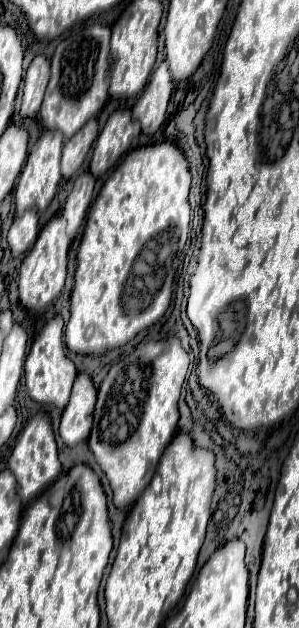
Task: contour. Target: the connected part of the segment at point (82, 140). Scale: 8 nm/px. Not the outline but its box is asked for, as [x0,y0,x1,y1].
[61,119,99,179]

